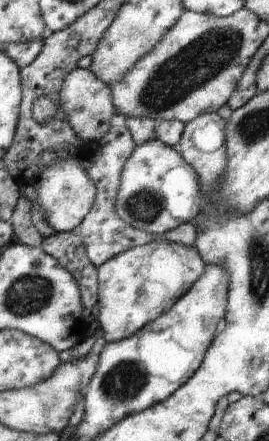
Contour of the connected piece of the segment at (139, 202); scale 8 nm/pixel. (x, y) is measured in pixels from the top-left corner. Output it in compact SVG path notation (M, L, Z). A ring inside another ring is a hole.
M154 138L135 145L128 157L122 169L114 211L130 227L161 236L179 225L194 222L202 208L202 201L196 171L184 161L177 148Z

